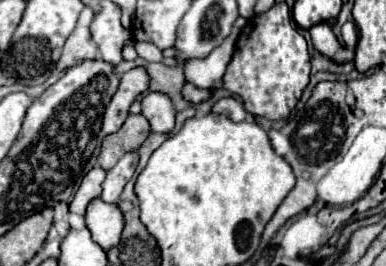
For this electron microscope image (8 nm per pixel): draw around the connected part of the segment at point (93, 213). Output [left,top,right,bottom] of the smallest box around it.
[87,198,123,250]

